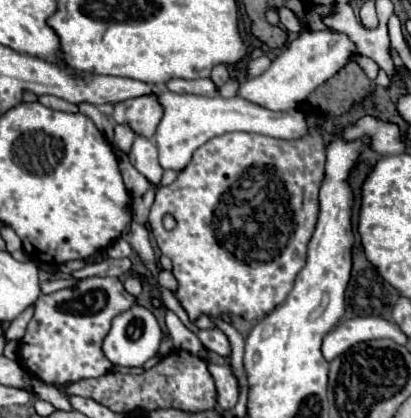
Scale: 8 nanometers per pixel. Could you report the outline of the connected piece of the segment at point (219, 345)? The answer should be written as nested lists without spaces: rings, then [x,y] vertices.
[[[202,329],[198,333],[198,339],[202,341],[202,345],[208,351],[214,351],[214,353],[218,353],[222,357],[230,357],[230,341],[228,341],[228,337],[220,329],[210,329],[210,331]]]

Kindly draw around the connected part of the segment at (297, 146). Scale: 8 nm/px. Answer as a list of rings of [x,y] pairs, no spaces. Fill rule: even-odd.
[[[302,105],[302,109],[308,115],[310,121],[310,133],[298,141],[284,141],[284,139],[274,139],[274,137],[266,137],[266,135],[258,135],[258,133],[226,133],[226,135],[218,135],[212,137],[210,141],[206,141],[202,147],[198,147],[194,151],[194,157],[190,161],[190,165],[186,169],[182,169],[176,177],[176,181],[172,185],[166,187],[158,187],[156,191],[156,201],[152,205],[150,211],[150,229],[156,237],[156,243],[160,247],[160,251],[172,259],[172,273],[178,281],[178,289],[174,293],[174,297],[178,299],[178,303],[184,307],[184,311],[188,313],[188,319],[194,323],[200,315],[210,315],[210,317],[222,317],[222,315],[238,315],[242,319],[262,319],[266,317],[276,305],[280,305],[286,295],[290,293],[296,275],[302,271],[302,267],[306,265],[306,253],[308,253],[308,243],[310,237],[314,233],[316,221],[318,221],[318,191],[320,191],[320,183],[324,177],[324,163],[326,163],[326,149],[324,149],[324,139],[322,139],[322,119],[316,117],[316,113],[308,107]],[[162,215],[174,215],[176,219],[176,227],[172,231],[166,231],[162,227]]]

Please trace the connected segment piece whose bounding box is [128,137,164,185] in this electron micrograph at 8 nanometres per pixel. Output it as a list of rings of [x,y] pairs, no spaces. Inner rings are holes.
[[[136,137],[132,151],[130,151],[130,163],[152,183],[160,185],[164,169],[158,163],[158,149],[154,143],[150,143],[146,137]]]

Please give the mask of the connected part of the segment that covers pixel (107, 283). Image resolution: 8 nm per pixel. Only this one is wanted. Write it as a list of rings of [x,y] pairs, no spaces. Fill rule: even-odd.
[[[86,277],[74,287],[40,295],[34,303],[34,315],[26,335],[20,341],[18,359],[24,369],[44,383],[66,385],[70,381],[100,377],[112,371],[112,363],[102,353],[102,341],[110,329],[112,317],[130,309],[136,299],[124,291],[118,277]]]

